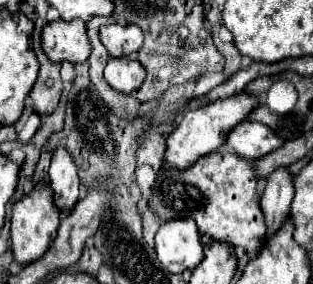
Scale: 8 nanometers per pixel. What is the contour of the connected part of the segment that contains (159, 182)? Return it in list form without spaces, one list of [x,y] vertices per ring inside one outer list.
[[[214,151],[200,157],[188,169],[162,165],[148,197],[148,207],[162,221],[192,217],[202,235],[210,235],[214,241],[224,241],[232,247],[244,247],[250,259],[254,259],[264,245],[264,215],[258,201],[252,161],[230,151]]]

